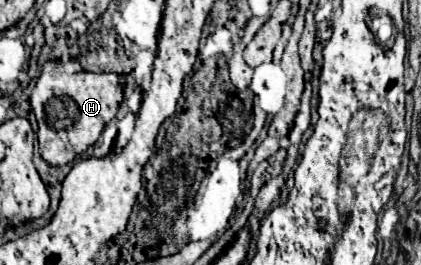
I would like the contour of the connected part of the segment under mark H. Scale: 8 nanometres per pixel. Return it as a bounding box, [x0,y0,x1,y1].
[30,62,122,166]

